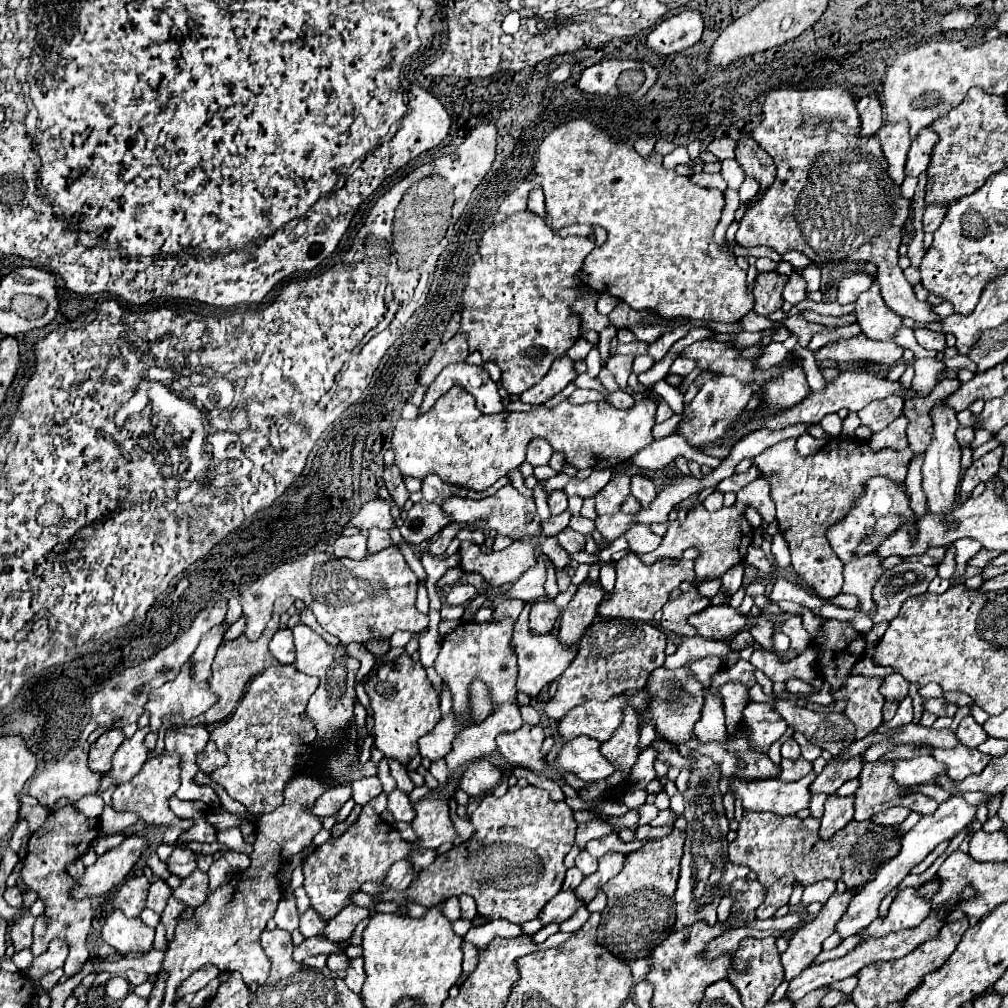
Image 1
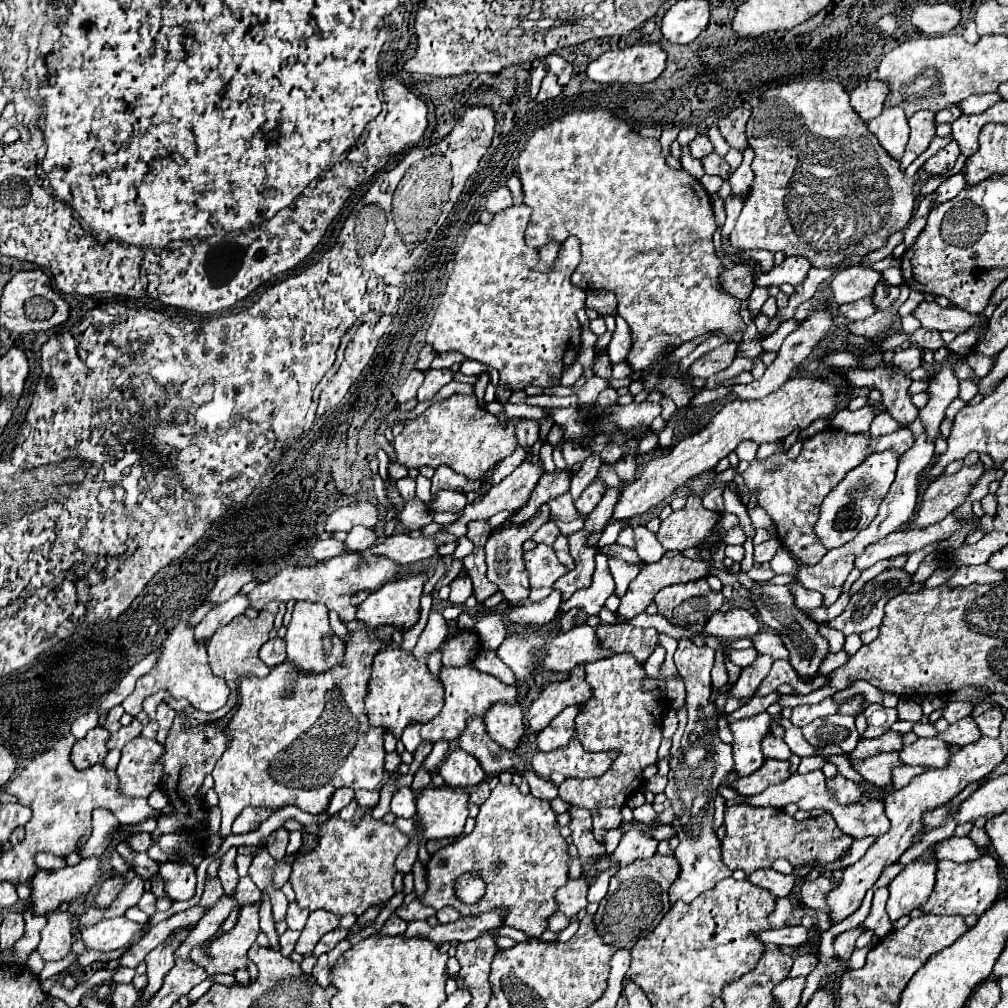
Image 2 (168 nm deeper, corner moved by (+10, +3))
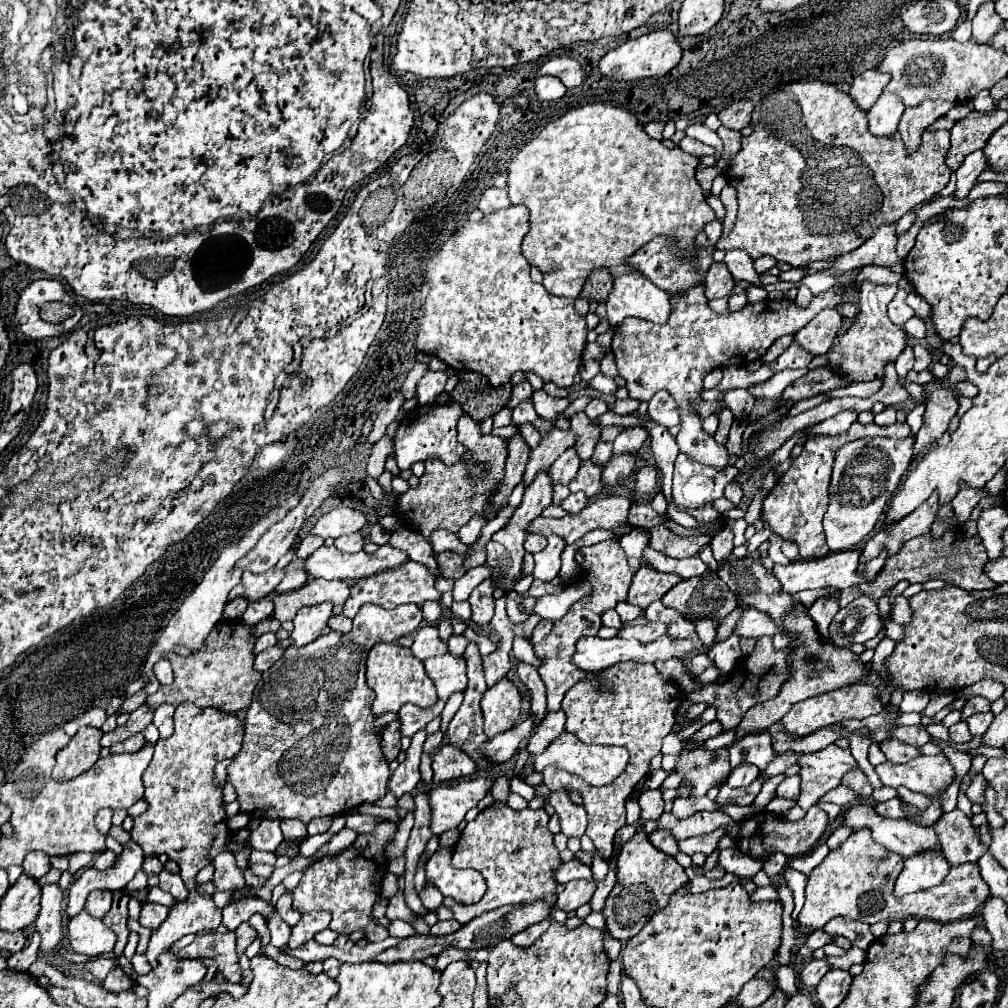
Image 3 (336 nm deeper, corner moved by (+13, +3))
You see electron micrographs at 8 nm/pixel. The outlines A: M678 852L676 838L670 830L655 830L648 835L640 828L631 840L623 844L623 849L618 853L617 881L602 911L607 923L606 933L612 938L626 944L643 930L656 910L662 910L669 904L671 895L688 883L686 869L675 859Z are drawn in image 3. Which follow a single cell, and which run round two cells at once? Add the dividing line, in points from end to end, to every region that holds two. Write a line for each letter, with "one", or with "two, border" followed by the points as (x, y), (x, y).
A: two, border (648, 835), (647, 839), (654, 847), (674, 857)

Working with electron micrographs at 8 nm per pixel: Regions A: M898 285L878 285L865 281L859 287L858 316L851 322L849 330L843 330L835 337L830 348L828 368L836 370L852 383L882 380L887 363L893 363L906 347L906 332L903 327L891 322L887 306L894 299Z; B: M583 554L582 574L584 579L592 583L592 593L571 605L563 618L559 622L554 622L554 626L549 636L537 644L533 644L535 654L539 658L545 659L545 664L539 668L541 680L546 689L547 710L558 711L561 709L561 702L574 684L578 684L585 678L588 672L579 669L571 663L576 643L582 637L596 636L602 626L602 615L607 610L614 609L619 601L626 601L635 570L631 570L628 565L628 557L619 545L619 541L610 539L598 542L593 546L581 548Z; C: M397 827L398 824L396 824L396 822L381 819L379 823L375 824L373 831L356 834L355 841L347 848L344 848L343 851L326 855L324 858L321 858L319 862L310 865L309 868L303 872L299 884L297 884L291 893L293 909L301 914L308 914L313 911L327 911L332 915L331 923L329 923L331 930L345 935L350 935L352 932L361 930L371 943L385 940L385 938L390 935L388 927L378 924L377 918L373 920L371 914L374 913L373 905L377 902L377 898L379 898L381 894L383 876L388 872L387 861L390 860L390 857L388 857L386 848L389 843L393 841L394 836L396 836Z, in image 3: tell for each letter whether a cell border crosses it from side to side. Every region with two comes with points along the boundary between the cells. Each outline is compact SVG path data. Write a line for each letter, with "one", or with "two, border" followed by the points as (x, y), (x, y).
A: one
B: one
C: one

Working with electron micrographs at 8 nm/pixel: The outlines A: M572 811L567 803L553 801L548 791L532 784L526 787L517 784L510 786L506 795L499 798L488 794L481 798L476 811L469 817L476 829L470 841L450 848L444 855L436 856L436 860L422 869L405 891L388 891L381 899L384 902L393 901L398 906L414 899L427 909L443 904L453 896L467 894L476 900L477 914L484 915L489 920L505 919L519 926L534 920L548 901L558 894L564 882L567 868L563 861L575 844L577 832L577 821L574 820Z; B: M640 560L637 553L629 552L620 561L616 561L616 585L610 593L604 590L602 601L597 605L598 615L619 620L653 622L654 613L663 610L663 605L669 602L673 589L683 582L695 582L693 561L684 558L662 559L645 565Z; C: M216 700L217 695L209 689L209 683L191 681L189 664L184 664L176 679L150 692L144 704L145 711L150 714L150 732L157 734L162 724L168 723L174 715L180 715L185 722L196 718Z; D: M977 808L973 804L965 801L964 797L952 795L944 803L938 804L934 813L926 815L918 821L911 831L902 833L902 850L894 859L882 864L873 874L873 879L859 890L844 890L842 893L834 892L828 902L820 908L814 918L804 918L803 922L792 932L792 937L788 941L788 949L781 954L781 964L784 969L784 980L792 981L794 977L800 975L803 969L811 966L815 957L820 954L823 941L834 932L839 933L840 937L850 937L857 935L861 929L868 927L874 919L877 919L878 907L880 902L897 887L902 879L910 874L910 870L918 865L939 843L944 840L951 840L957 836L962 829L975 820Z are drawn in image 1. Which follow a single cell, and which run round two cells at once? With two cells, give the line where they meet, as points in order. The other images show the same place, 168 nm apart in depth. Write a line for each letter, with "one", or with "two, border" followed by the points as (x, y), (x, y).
A: one
B: one
C: one
D: two, border (857, 890), (849, 898), (844, 912), (835, 923), (835, 931)

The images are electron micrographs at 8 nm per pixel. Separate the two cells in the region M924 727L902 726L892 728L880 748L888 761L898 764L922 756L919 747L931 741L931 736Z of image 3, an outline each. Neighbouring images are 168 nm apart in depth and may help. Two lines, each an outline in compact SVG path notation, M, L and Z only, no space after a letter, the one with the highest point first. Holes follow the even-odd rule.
M902 726L892 728L886 740L895 739L900 742L906 742L911 746L922 747L925 743L931 741L931 736L924 727Z
M888 739L880 743L880 748L888 761L898 764L911 761L912 758L922 756L919 747L911 746L906 742L900 742L900 740Z

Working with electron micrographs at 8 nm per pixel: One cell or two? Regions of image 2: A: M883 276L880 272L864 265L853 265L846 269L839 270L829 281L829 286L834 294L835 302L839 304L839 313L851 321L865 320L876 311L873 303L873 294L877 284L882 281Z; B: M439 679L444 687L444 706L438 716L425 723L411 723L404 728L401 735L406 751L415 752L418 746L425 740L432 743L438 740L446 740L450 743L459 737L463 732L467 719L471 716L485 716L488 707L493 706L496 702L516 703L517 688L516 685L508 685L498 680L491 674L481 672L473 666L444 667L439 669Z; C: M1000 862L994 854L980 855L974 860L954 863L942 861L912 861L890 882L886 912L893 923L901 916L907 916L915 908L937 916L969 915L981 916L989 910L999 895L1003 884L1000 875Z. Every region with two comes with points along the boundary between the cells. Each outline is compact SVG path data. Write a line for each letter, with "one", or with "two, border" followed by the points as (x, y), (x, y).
A: two, border (872, 297), (864, 296), (839, 305)
B: one
C: two, border (937, 861), (933, 887), (926, 901), (919, 907)

